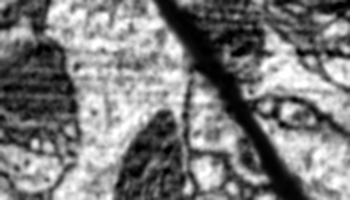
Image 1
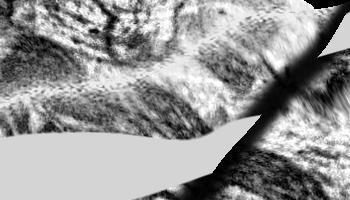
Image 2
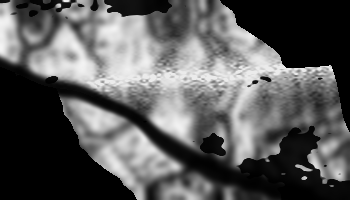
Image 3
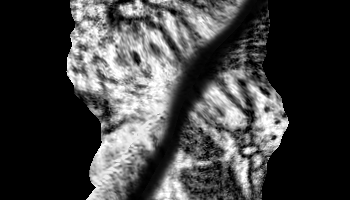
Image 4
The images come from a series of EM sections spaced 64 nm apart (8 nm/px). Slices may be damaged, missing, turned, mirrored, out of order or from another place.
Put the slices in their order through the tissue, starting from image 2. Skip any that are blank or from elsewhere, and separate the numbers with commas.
2, 3, 4, 1

